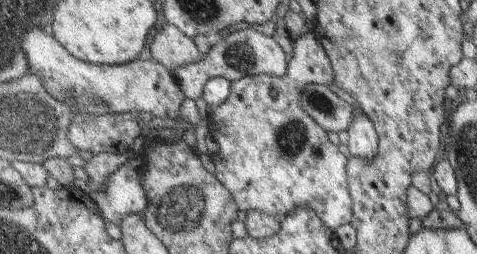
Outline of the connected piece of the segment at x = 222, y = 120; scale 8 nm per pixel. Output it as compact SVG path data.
M307 29L306 32L301 33L294 39L291 39L292 56L287 60L286 73L279 78L267 76L266 74L254 74L249 76L239 76L237 80L229 82L229 92L227 99L220 105L213 106L208 115L209 134L218 144L218 152L214 153L214 160L210 162L214 169L214 175L220 182L230 191L235 203L242 211L258 210L269 216L286 215L296 209L298 206L308 206L313 209L331 230L338 231L338 227L346 227L353 218L353 196L350 195L349 177L348 177L348 163L351 155L346 155L346 151L342 151L342 147L338 147L338 143L334 143L334 139L330 139L330 131L326 131L318 122L317 119L312 119L304 109L301 107L300 97L301 89L306 84L321 84L328 86L333 81L333 69L326 57L325 51L322 49L320 42L316 39L313 30Z

